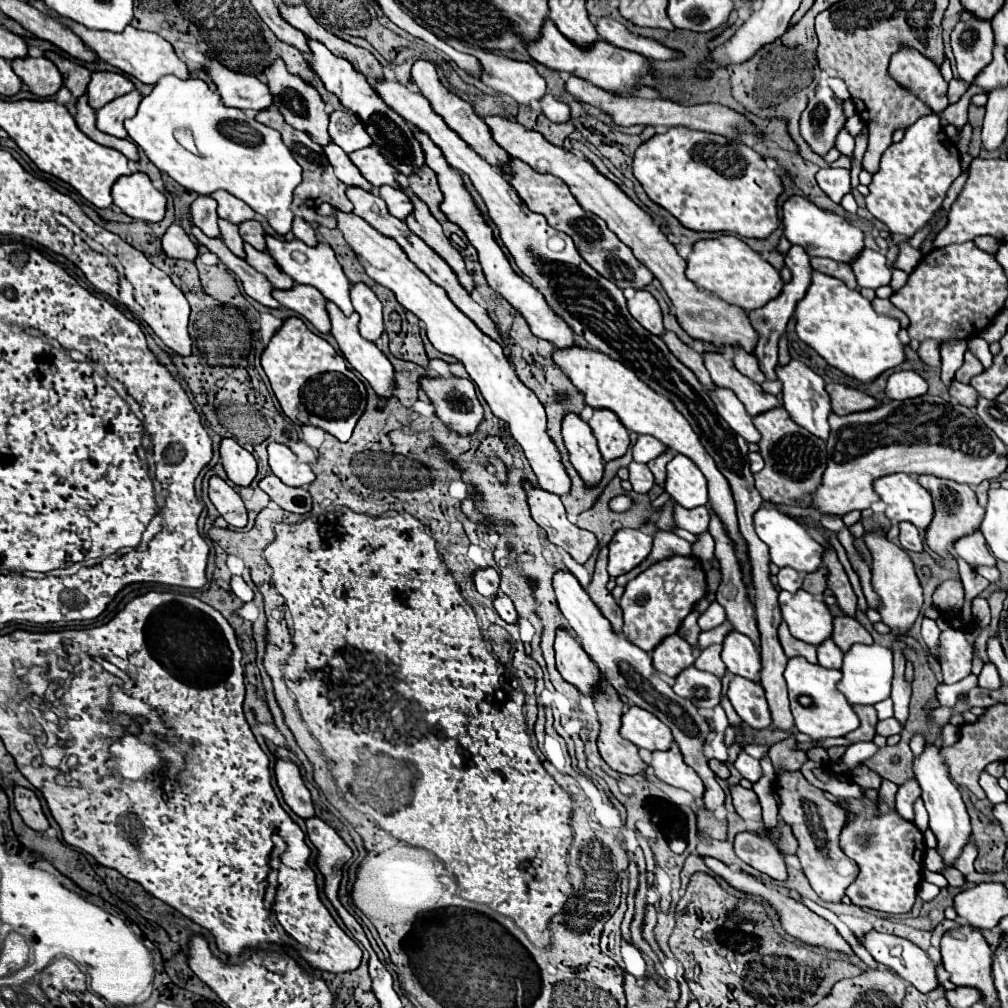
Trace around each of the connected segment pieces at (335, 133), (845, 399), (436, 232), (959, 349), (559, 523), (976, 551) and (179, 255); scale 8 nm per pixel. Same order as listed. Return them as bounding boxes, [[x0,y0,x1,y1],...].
[[329,111,373,153],[827,383,879,415],[403,189,475,293],[941,339,967,389],[525,483,597,565],[953,531,995,567],[163,223,197,261]]

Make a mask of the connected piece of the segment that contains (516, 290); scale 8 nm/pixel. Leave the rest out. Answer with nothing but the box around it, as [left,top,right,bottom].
[415,129,577,349]

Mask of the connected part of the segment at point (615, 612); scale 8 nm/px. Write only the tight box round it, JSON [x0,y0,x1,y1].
[587,547,623,631]

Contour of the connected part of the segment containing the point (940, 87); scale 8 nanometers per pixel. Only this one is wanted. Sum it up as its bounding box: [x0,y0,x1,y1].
[889,47,947,115]

